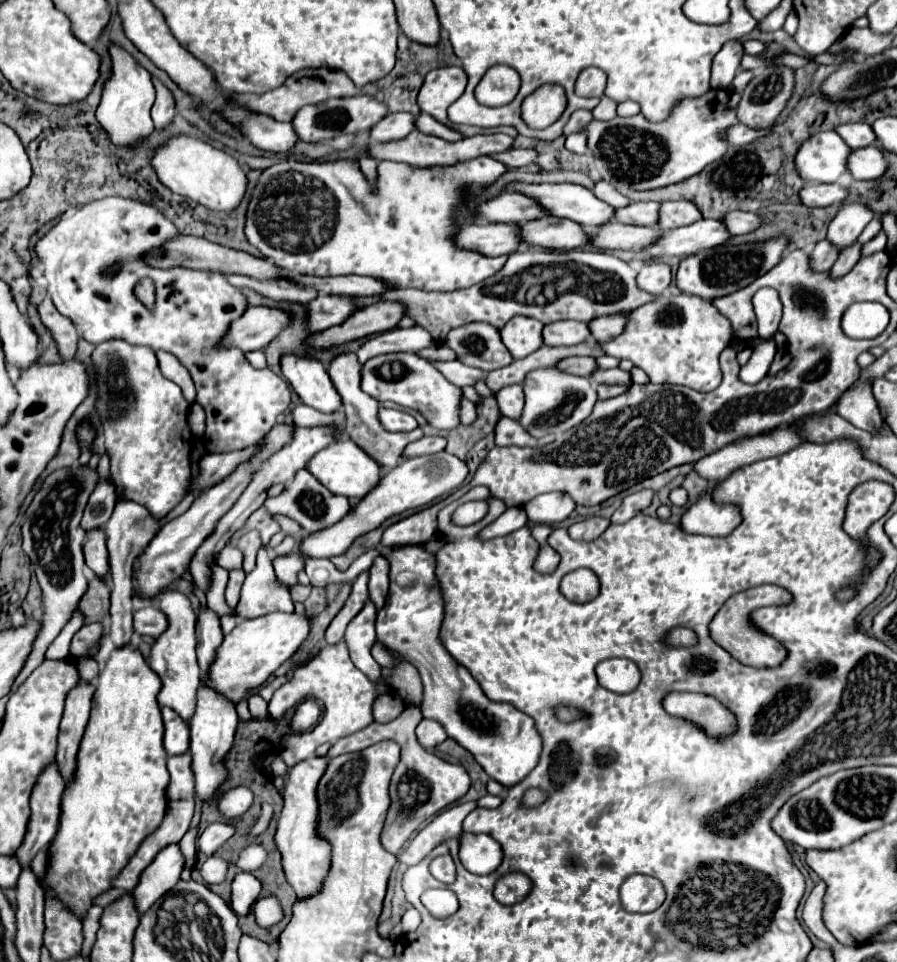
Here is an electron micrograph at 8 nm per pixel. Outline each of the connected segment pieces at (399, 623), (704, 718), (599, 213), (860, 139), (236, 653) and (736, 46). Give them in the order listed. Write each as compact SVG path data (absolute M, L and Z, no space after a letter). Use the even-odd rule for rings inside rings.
M406 544L406 546L392 548L382 556L390 564L390 592L386 598L386 606L378 612L378 618L376 618L378 642L384 642L392 650L396 650L404 660L408 660L420 672L420 678L424 684L424 698L422 698L424 718L432 718L440 722L446 728L450 738L454 738L456 742L460 742L460 746L472 752L476 762L486 770L490 778L494 778L506 788L514 786L538 764L538 758L542 752L542 738L536 732L534 720L528 714L516 710L512 704L490 700L482 692L480 684L472 678L472 674L464 666L460 666L444 648L440 640L440 626L444 618L444 598L440 592L440 584L436 580L436 554L428 552L424 544Z
M668 692L664 696L664 710L678 718L688 718L702 726L710 736L726 736L736 728L736 718L712 696Z
M512 182L506 186L508 192L518 192L518 194L528 194L528 198L540 202L540 208L548 212L550 216L556 218L570 218L578 222L584 228L596 228L602 226L604 222L612 220L614 208L598 200L588 188L578 186L578 184L528 184L528 182Z
M848 122L836 126L834 130L850 148L864 148L876 142L876 136L872 134L872 126L866 122Z
M272 612L260 618L242 620L228 636L224 636L222 646L216 652L216 660L210 666L210 680L212 688L220 688L228 698L240 702L246 692L262 686L268 676L274 674L292 654L300 648L300 644L308 638L312 628L312 618L308 614L286 614L286 612Z
M728 40L722 50L716 54L714 62L712 62L712 88L722 88L726 90L734 76L740 70L740 60L742 60L742 44L738 40Z

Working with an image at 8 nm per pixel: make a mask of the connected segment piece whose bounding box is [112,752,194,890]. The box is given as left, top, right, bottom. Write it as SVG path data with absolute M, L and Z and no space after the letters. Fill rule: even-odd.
M186 752L186 754L180 754L180 756L170 756L168 758L168 772L170 772L170 784L168 784L168 810L166 810L166 816L162 820L162 824L150 834L144 838L144 842L138 846L140 850L136 850L128 864L120 870L120 874L112 880L112 888L124 888L124 890L132 890L140 878L140 872L152 862L152 858L158 854L158 850L162 850L164 846L172 844L172 842L178 842L186 830L190 828L190 820L192 820L192 814L194 814L194 778L192 778L192 770L190 770L190 762L192 762L192 756Z

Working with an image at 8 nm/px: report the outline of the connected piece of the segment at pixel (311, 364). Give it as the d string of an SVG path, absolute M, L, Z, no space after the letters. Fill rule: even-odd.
M284 356L280 364L284 378L306 406L326 414L332 414L342 406L340 394L318 360L310 356Z

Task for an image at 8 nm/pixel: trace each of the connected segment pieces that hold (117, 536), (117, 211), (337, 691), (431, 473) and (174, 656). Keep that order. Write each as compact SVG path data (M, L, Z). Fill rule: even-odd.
M118 500L116 502L116 508L114 508L114 514L112 518L108 520L108 524L104 526L104 532L106 532L106 538L108 538L108 554L110 554L110 578L112 578L112 608L110 608L110 616L112 616L112 626L110 626L110 638L114 642L114 646L122 646L122 644L130 644L132 642L132 634L134 634L134 628L132 628L132 566L140 554L140 550L144 550L144 546L156 536L156 532L160 530L160 526L166 524L166 518L164 522L156 522L148 510L144 510L144 506L136 506L134 502L124 502L124 500Z
M114 196L114 198L104 198L104 200L90 202L90 204L82 206L82 208L76 208L76 210L66 212L66 214L52 226L52 230L36 244L34 250L38 252L38 258L40 258L40 262L44 264L44 276L46 276L46 280L48 280L48 292L50 292L50 296L52 296L54 306L58 308L60 314L64 314L64 316L68 316L68 318L72 320L75 330L76 326L80 327L82 332L80 338L88 340L88 342L92 342L92 344L102 344L102 342L106 342L106 340L126 340L126 342L132 344L132 346L150 344L152 350L166 350L166 352L174 354L174 356L190 370L192 380L194 380L194 384L196 384L196 392L198 392L198 394L196 394L196 402L206 410L206 434L204 434L204 446L206 446L206 450L208 450L208 452L234 452L234 450L246 450L246 448L258 444L260 438L264 438L264 434L268 434L268 430L276 424L278 416L284 414L284 412L290 408L290 388L288 388L286 380L280 378L280 376L276 376L274 372L252 368L240 350L236 350L236 348L218 348L218 342L220 342L222 336L226 334L230 322L232 322L234 318L238 318L238 316L246 310L246 298L244 298L244 294L240 294L234 286L230 286L222 274L218 274L218 272L202 272L202 270L188 270L188 268L160 270L160 268L150 268L150 266L146 266L144 262L140 262L140 256L142 256L142 254L146 254L146 252L152 250L152 248L162 246L164 240L168 240L168 238L172 238L172 236L176 236L176 234L178 234L178 232L176 232L174 224L172 224L168 218L164 218L154 206L142 204L142 202L138 202L138 200L128 200L128 198L118 198L118 196ZM142 278L154 280L154 286L156 286L154 308L146 306L142 300L136 298L134 288L136 288L138 280L142 280Z
M338 642L336 646L326 646L308 664L296 668L292 680L288 680L284 686L280 686L274 692L272 700L268 702L268 714L272 714L272 718L280 718L288 708L292 708L294 704L298 704L308 694L312 694L314 698L322 700L324 714L322 714L320 722L310 732L290 734L290 736L286 736L282 740L282 752L280 754L282 754L282 758L284 758L284 762L288 766L294 766L294 764L306 760L324 742L336 742L336 740L340 740L344 736L350 736L350 734L362 730L364 726L368 726L374 720L372 718L372 702L380 694L380 686L378 684L372 684L352 664L352 660L348 656L346 644L344 642Z
M448 452L406 458L394 470L384 474L382 480L380 480L380 486L376 488L376 492L372 490L372 494L368 494L368 498L364 498L358 504L358 508L352 508L352 512L346 518L342 518L332 528L326 528L326 530L320 530L320 532L314 532L314 534L306 536L306 540L300 546L300 552L292 552L288 556L276 558L274 560L276 576L286 586L294 586L296 584L296 574L304 568L304 556L314 556L314 558L338 556L354 542L356 536L376 528L378 524L382 524L386 518L390 518L394 514L400 514L400 512L410 510L410 508L426 506L428 502L436 500L438 496L456 490L466 480L466 476L468 476L466 462L462 462L460 458L456 458L454 454L448 454Z
M164 590L160 598L156 598L160 610L168 614L168 634L164 638L158 638L150 652L150 668L160 676L162 690L158 694L160 706L168 706L174 712L178 712L186 724L190 724L194 712L196 712L196 690L200 686L200 668L196 662L196 616L192 612L190 600L174 590Z

